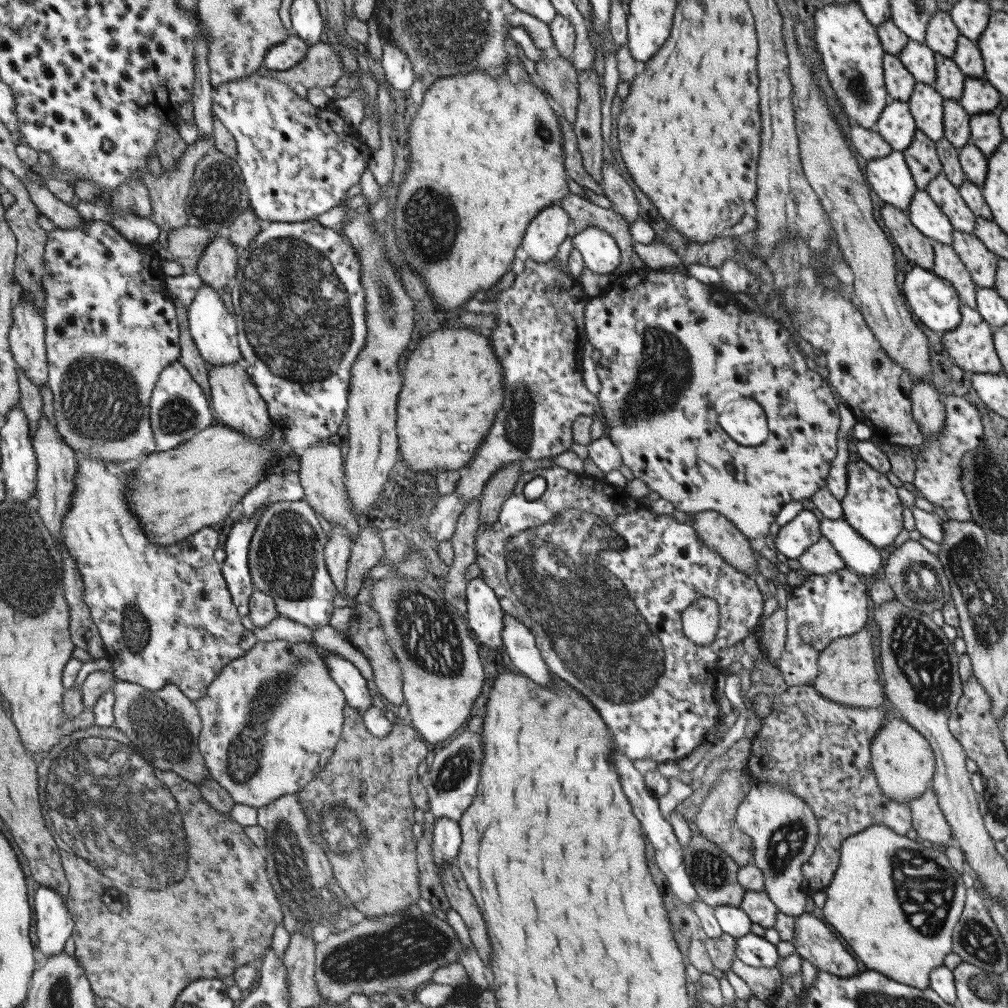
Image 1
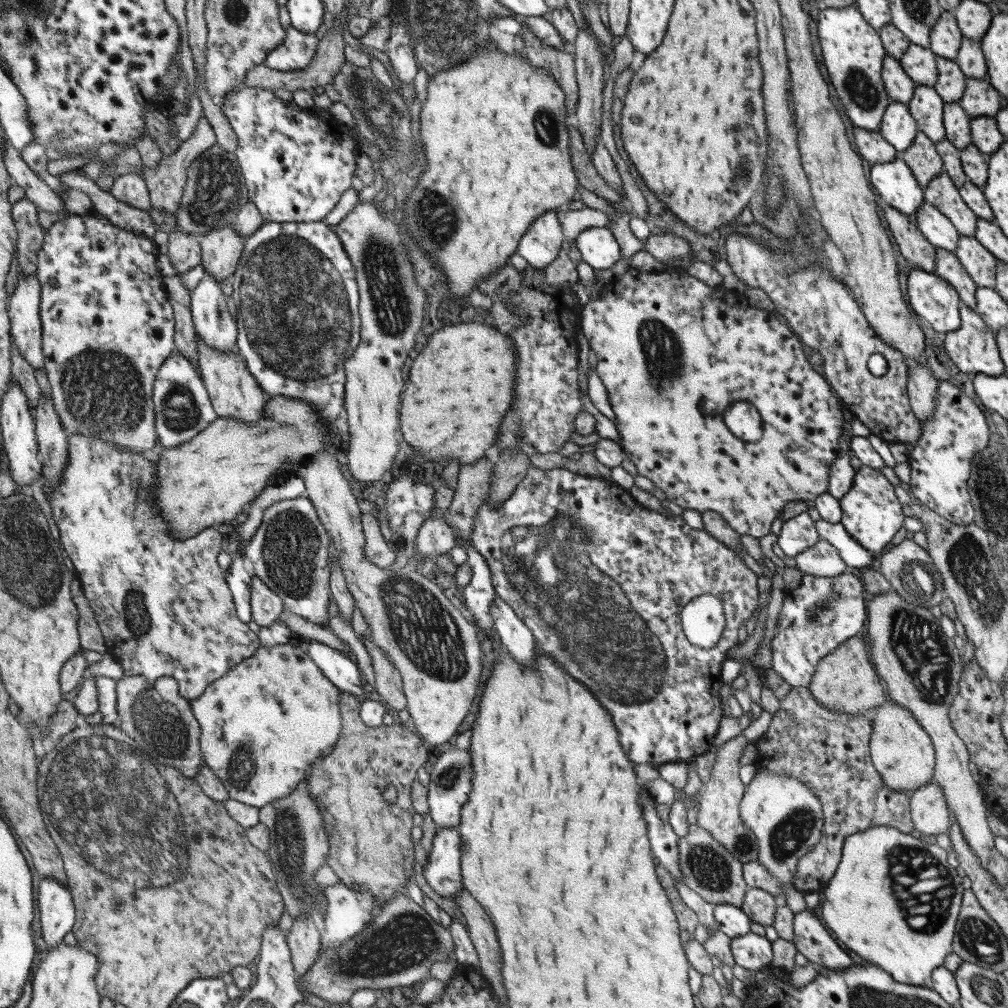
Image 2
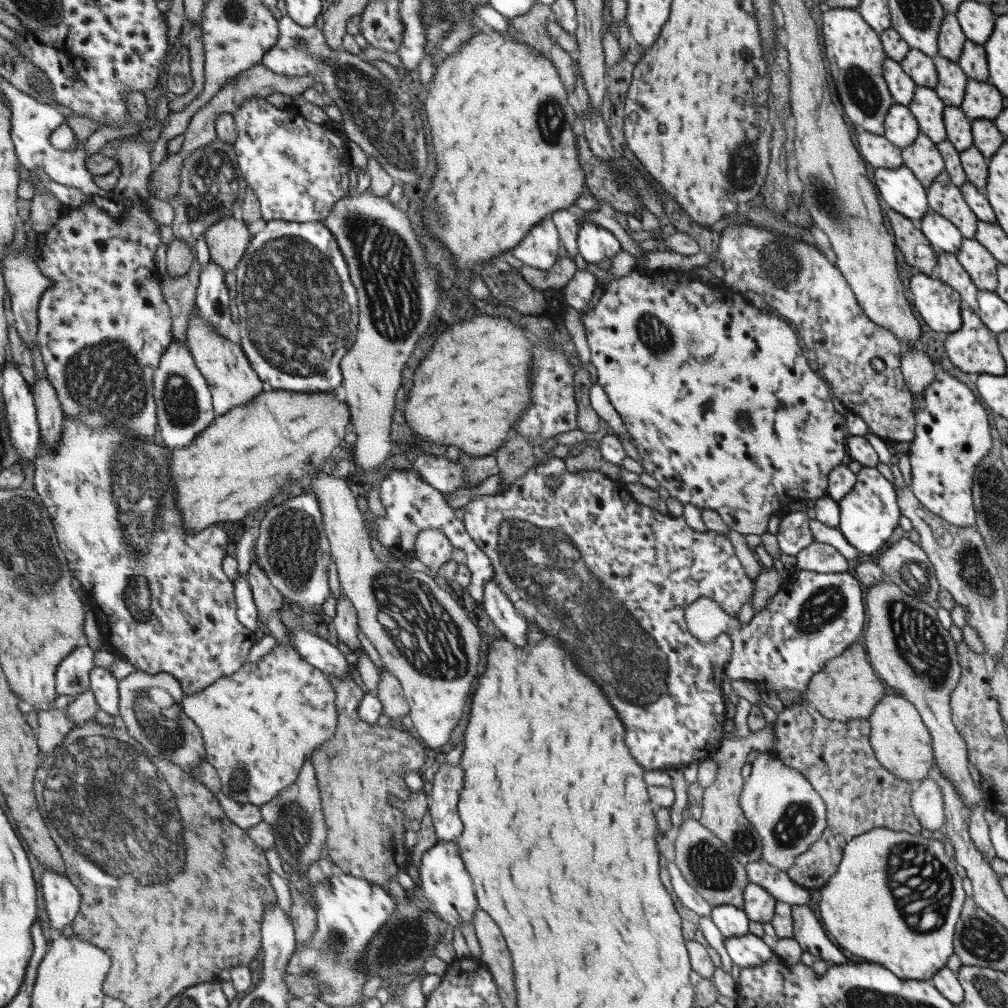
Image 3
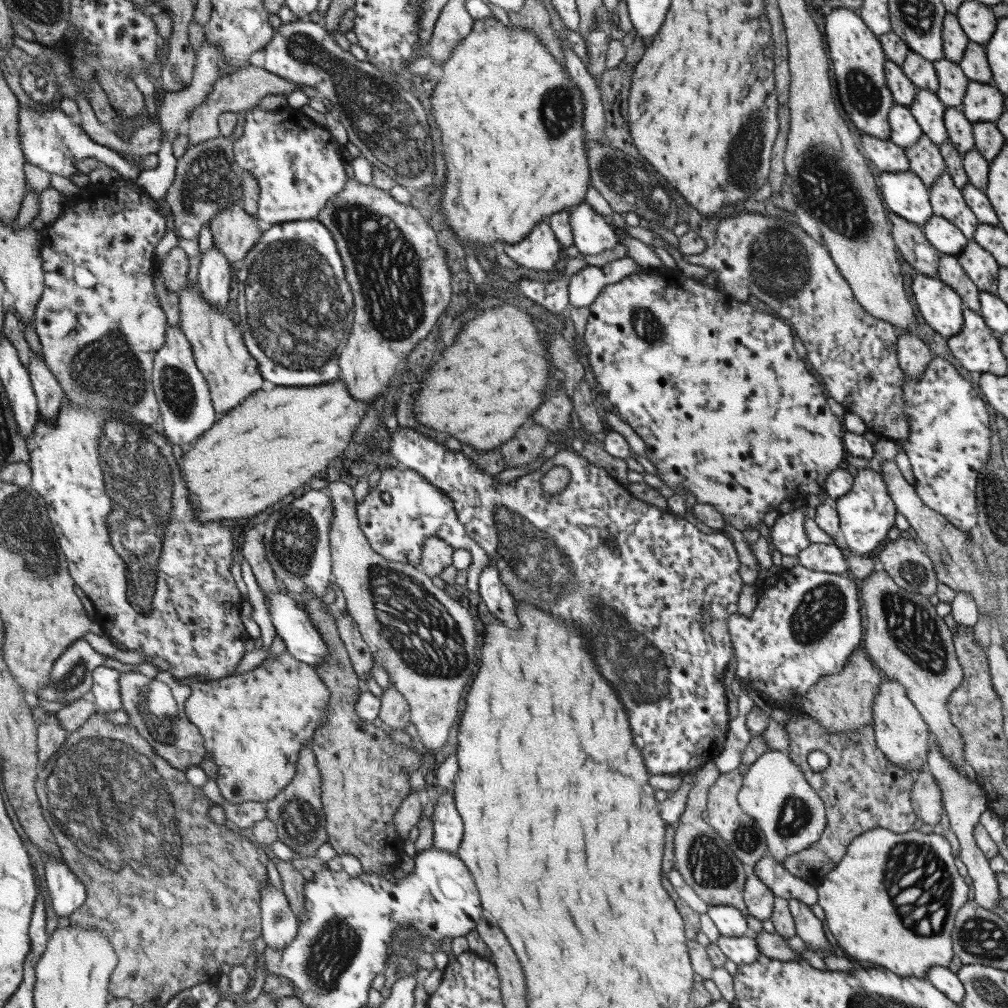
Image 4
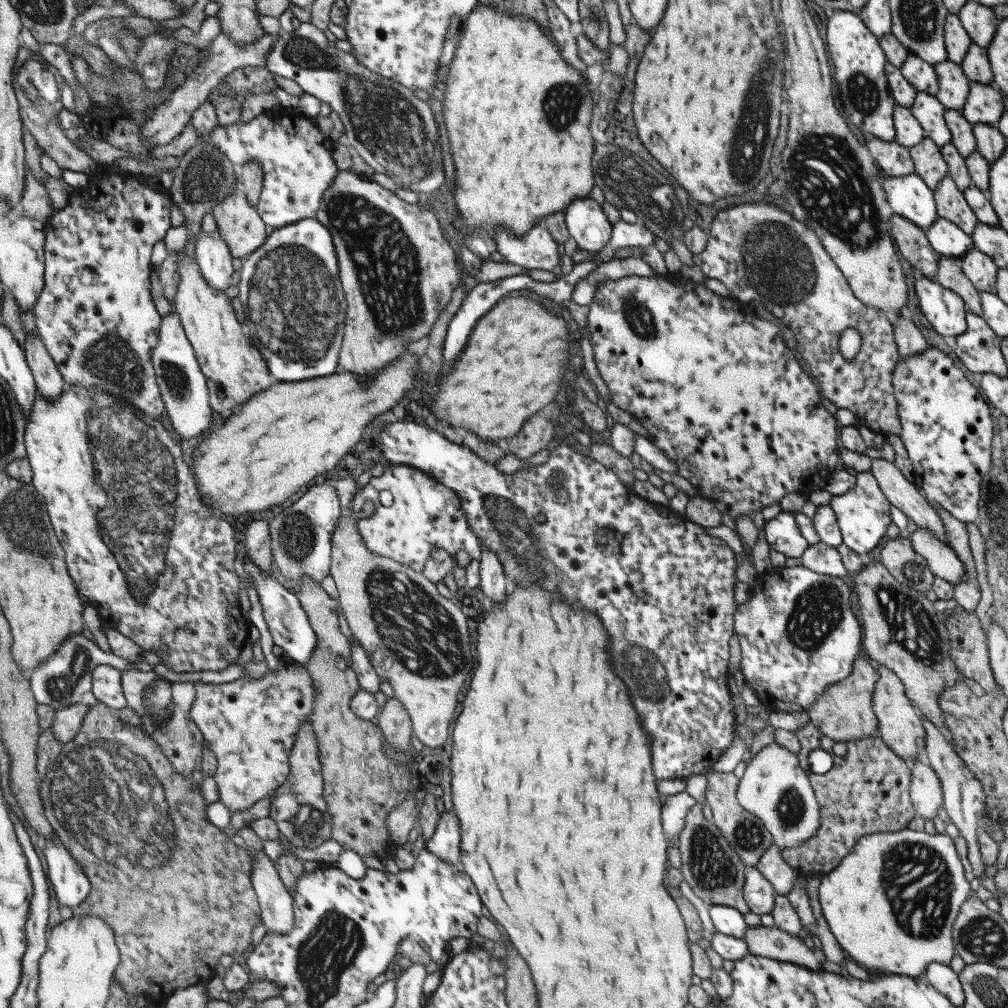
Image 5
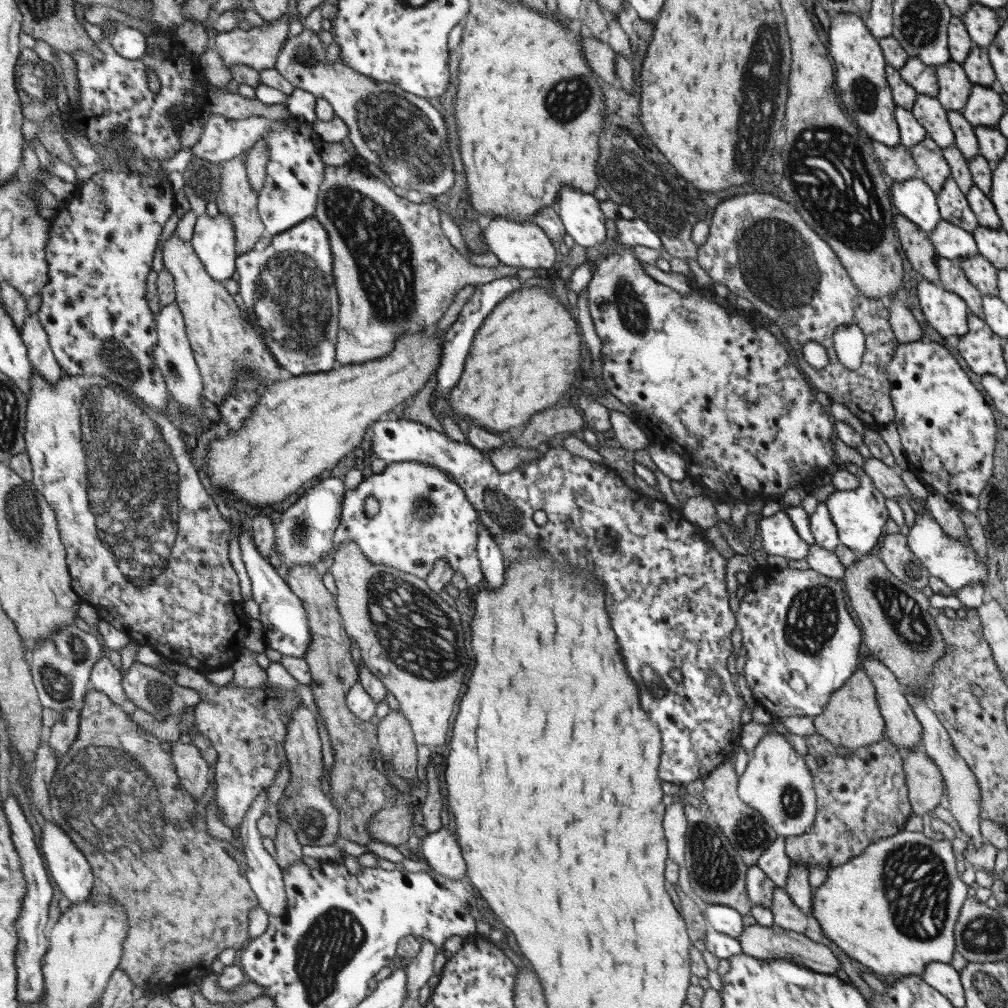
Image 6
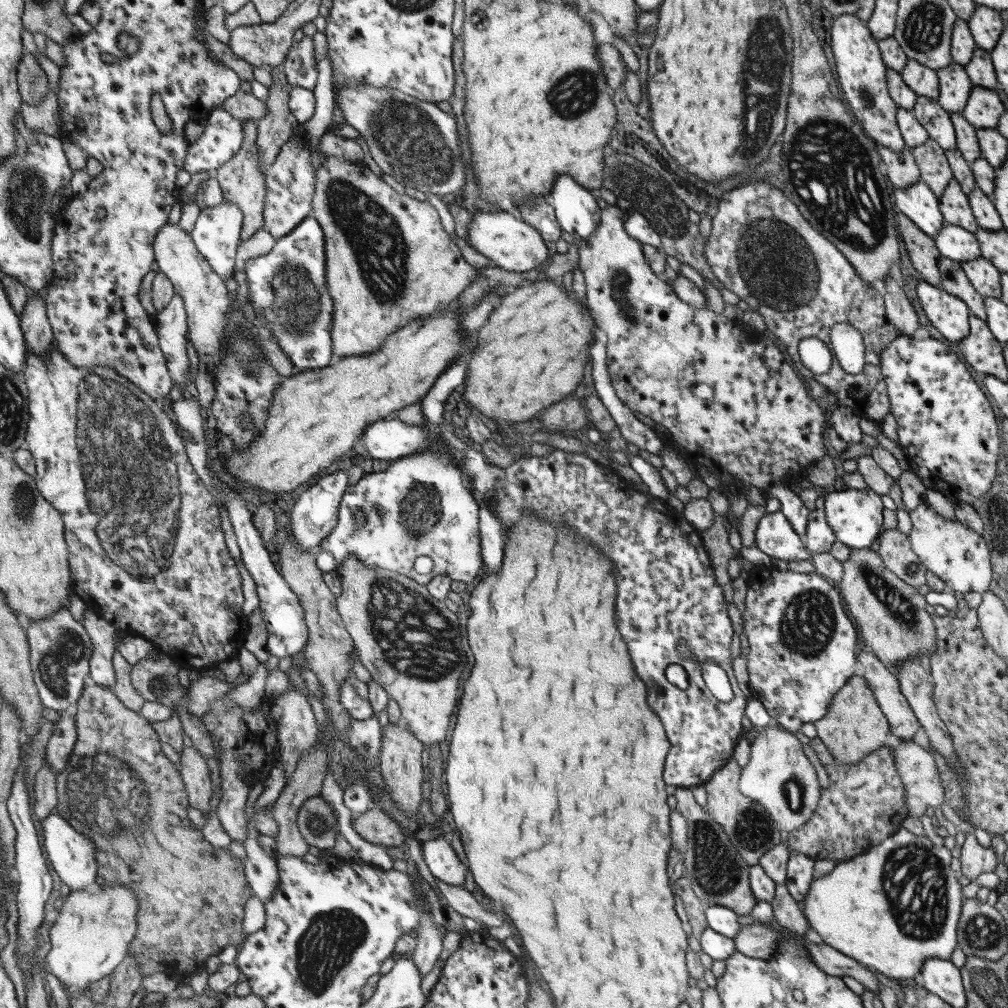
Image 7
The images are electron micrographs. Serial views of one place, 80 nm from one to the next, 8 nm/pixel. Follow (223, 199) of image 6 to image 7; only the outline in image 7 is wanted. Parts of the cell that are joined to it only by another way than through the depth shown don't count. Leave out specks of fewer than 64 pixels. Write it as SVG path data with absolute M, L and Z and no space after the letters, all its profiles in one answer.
M258 120L244 121L244 143L241 148L221 167L216 170L216 178L221 184L225 201L237 203L244 214L242 242L249 240L264 226L264 206L268 196L267 175L260 167L260 126Z

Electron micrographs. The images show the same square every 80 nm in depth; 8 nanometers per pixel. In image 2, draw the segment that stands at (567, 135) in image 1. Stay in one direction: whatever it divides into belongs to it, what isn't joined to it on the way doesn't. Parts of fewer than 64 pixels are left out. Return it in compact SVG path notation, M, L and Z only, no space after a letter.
M567 126L567 128L569 128L568 147L571 168L573 168L573 174L575 174L578 185L608 202L618 202L626 205L625 202L622 202L622 196L618 195L617 191L612 191L610 186L603 179L599 178L599 174L595 172L592 159L585 152L582 140L579 140L581 136L571 126Z

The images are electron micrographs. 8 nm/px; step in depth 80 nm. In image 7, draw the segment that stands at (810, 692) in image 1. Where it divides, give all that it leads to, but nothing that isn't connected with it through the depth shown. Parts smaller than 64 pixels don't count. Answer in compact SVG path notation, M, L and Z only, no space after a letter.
M810 738L808 745L813 749L828 774L829 786L827 789L820 789L816 809L805 824L788 833L788 839L785 842L787 848L791 847L797 854L803 854L814 861L829 859L840 863L864 854L869 847L879 844L900 826L901 821L907 816L907 807L904 788L895 770L891 747L883 745L856 764L837 764L820 738Z

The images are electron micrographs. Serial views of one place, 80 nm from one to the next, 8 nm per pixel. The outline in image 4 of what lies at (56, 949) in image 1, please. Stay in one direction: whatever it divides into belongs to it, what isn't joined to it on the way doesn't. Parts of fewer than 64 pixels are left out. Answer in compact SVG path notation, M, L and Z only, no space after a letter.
M49 858L45 864L45 884L49 900L53 903L59 918L69 919L73 912L86 902L87 888L67 866L64 858Z

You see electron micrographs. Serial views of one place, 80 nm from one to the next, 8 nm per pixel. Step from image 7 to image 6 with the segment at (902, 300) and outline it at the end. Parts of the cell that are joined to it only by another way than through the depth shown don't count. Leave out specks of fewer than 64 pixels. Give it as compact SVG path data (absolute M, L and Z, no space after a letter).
M895 294L885 303L888 311L888 323L898 344L919 341L922 334L921 329L907 309L905 302L901 303Z

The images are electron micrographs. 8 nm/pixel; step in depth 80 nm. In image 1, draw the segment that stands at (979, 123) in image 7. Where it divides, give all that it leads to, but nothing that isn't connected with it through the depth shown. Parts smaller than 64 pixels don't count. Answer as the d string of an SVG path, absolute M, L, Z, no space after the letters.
M965 76L962 93L957 101L969 115L992 113L996 112L999 95L986 79Z

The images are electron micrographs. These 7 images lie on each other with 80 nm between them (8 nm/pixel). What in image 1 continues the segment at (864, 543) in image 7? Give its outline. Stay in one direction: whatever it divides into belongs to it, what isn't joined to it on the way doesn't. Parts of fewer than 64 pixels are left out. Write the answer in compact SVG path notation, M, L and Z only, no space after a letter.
M848 461L846 493L840 500L842 518L861 538L871 546L882 549L893 542L893 538L903 530L901 518L901 501L895 493L895 487L887 481L887 477L873 470L865 461Z

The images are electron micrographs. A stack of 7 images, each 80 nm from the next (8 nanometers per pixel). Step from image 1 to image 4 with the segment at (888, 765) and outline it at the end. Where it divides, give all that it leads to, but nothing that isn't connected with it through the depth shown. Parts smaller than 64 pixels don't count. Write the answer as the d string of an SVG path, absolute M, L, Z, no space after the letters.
M884 678L878 684L878 691L872 705L873 736L877 748L889 762L913 774L925 769L930 733L918 710L906 697L903 686L893 679Z

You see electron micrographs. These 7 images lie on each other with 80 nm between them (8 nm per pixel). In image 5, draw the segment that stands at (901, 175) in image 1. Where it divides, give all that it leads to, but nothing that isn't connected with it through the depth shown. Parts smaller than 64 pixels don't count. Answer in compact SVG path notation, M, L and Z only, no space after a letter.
M914 172L905 176L884 176L881 182L891 210L926 230L936 219L933 191Z

